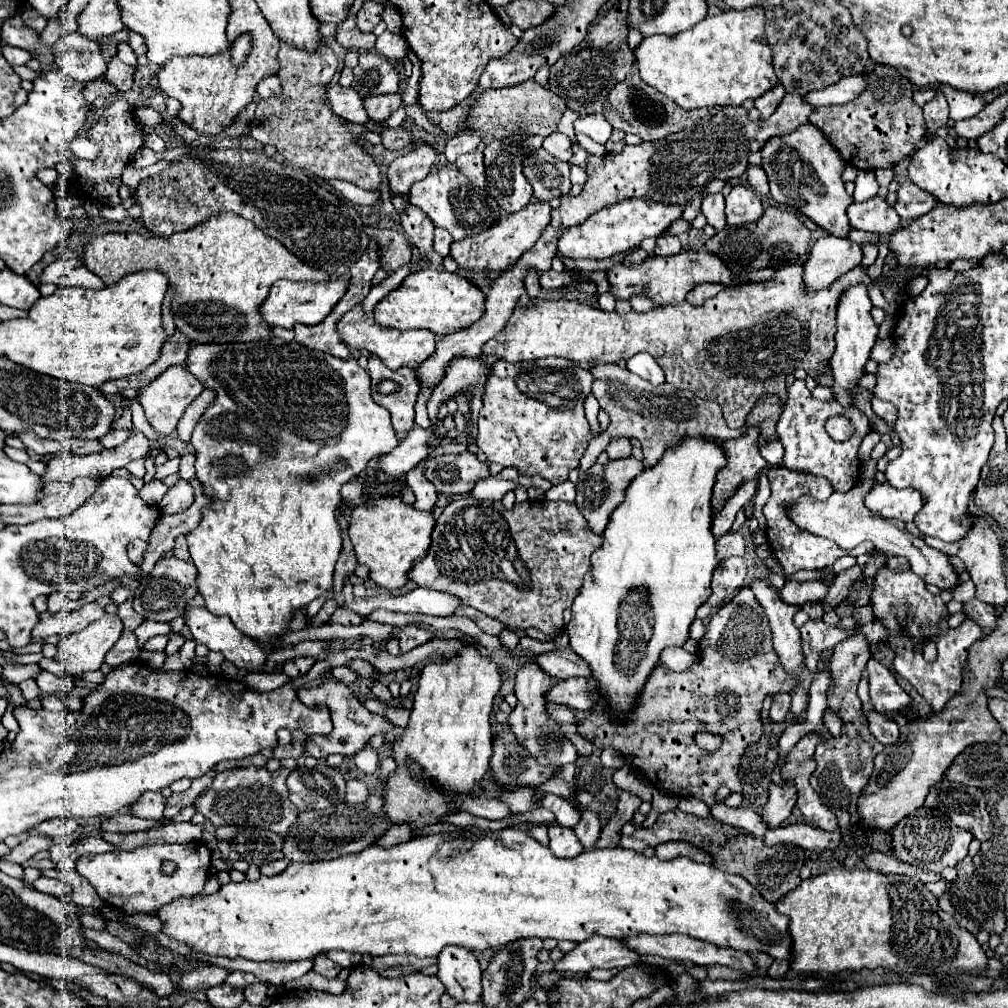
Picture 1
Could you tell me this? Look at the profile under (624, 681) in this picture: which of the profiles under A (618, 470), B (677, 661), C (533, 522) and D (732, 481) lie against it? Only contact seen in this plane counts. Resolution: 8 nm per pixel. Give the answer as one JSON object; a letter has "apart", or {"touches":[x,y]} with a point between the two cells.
{"A":{"touches":[623,499]},"B":{"touches":[664,649]},"C":{"touches":[587,571]},"D":{"touches":[715,476]}}

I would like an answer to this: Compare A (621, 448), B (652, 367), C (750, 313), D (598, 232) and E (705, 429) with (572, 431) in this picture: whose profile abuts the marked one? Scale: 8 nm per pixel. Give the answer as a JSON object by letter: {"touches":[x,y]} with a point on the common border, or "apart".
{"A":"apart","B":"apart","C":{"touches":[555,356]},"D":"apart","E":{"touches":[584,452]}}

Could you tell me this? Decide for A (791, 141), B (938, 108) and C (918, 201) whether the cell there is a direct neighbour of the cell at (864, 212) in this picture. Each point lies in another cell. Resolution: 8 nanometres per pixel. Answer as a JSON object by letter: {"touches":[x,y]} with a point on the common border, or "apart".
{"A":{"touches":[847,215]},"B":"apart","C":{"touches":[898,215]}}

